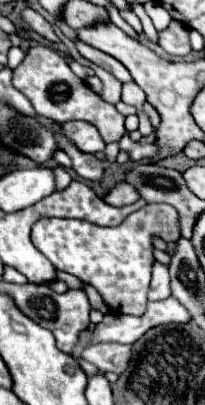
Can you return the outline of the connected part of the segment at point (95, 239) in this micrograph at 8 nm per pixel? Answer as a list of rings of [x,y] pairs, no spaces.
[[[146,204],[138,212],[132,212],[120,226],[114,228],[102,228],[94,226],[90,222],[82,220],[62,220],[62,218],[44,218],[34,224],[32,228],[32,242],[34,246],[62,272],[74,274],[82,282],[94,286],[104,302],[118,314],[132,314],[132,316],[142,316],[147,308],[148,286],[152,278],[152,264],[156,262],[152,250],[152,238],[158,236],[168,244],[178,242],[180,238],[180,226],[178,226],[178,212],[168,206],[168,204]]]

